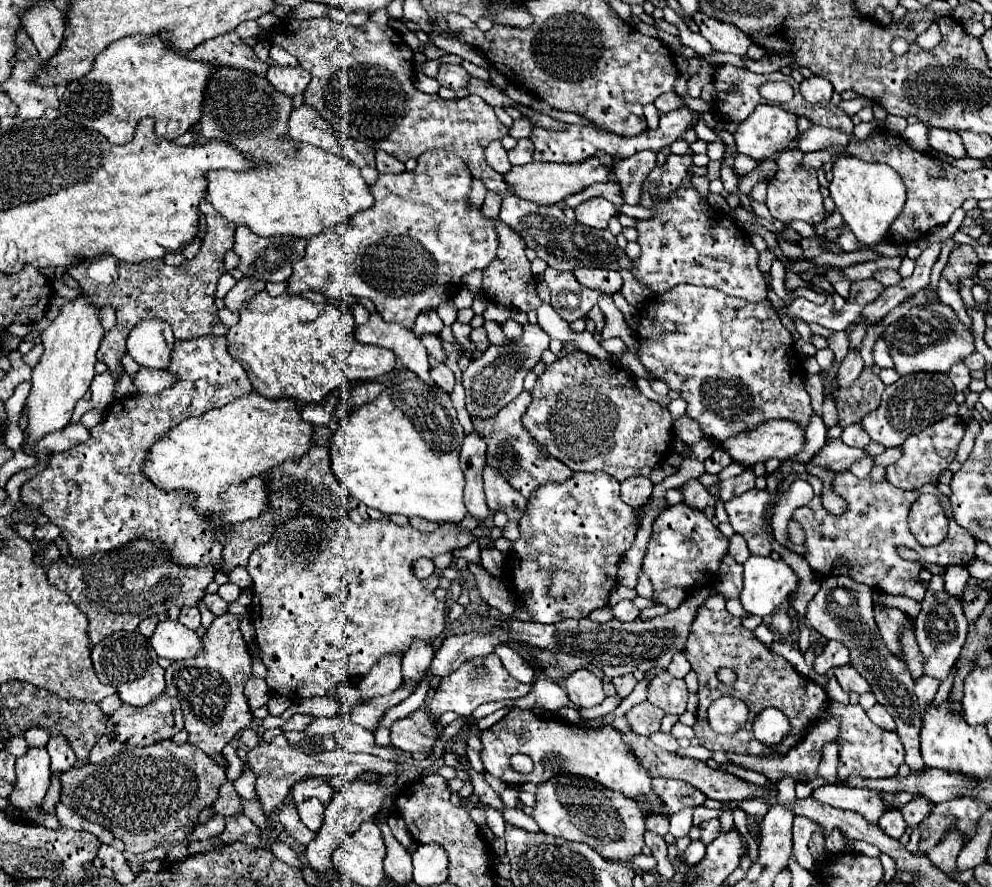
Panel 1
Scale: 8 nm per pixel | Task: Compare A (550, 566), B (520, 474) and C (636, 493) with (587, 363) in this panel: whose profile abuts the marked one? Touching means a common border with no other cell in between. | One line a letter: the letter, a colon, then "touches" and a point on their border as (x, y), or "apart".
A: touches (599, 470)
B: touches (539, 443)
C: touches (634, 475)

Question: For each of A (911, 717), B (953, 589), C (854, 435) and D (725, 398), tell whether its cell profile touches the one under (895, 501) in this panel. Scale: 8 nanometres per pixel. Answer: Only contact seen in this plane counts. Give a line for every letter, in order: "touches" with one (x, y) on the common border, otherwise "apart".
A: touches (851, 578)
B: touches (956, 564)
C: apart
D: apart

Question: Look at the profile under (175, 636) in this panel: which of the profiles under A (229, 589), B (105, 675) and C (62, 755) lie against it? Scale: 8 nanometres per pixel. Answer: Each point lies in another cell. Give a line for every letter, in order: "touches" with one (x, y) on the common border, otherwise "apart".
A: apart
B: touches (153, 648)
C: apart

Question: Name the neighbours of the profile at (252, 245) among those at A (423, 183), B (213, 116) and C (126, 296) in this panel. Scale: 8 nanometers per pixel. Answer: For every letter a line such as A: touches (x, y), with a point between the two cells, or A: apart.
A: touches (298, 260)
B: touches (271, 236)
C: touches (233, 237)

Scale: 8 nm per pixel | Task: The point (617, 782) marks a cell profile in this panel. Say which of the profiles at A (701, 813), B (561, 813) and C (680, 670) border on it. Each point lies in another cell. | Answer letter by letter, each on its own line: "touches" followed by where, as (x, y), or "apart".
A: apart
B: touches (599, 782)
C: apart

